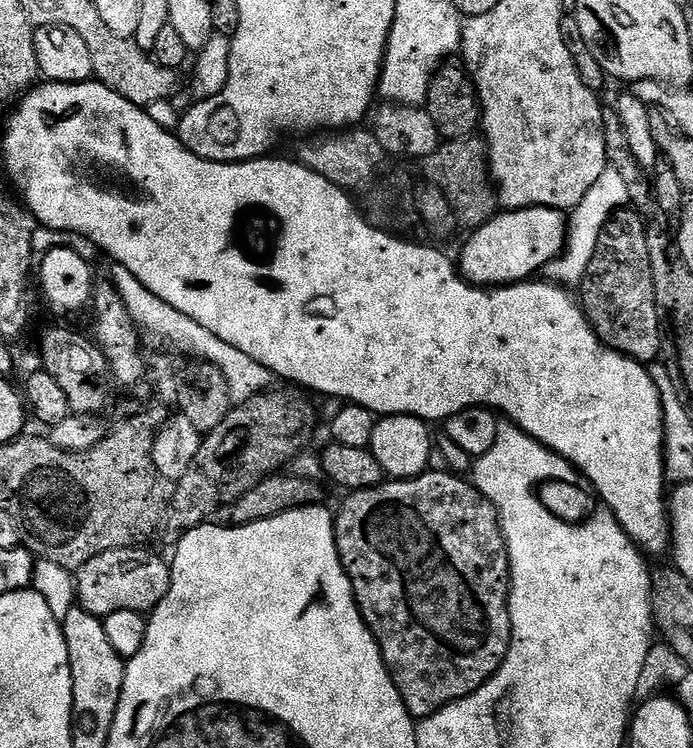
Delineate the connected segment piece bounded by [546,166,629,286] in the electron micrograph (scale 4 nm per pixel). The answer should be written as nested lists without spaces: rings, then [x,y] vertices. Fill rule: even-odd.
[[[611,166],[605,168],[602,178],[598,178],[598,182],[594,182],[594,186],[590,186],[586,198],[582,198],[582,202],[576,208],[571,209],[568,220],[568,240],[564,243],[562,255],[548,265],[547,279],[559,282],[564,286],[579,285],[580,281],[584,279],[584,271],[588,269],[588,263],[596,249],[598,234],[602,230],[602,226],[615,212],[619,212],[628,203],[626,182],[622,182],[618,170],[614,170]]]

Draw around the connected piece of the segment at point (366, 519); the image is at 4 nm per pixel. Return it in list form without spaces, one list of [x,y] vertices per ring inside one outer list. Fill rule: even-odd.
[[[427,470],[411,480],[389,479],[377,488],[351,493],[347,497],[349,500],[341,506],[340,513],[337,511],[334,516],[334,547],[340,555],[344,573],[352,583],[356,605],[360,608],[366,626],[372,631],[372,637],[378,642],[386,670],[400,692],[406,710],[417,721],[433,716],[455,700],[461,700],[478,691],[500,669],[508,647],[512,644],[512,627],[508,613],[508,548],[504,545],[500,516],[492,503],[476,489],[475,483],[465,480],[448,470]]]

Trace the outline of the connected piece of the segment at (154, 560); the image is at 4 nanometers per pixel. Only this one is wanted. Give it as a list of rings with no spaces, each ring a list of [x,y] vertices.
[[[147,547],[119,548],[98,554],[86,567],[79,569],[76,580],[76,598],[79,607],[91,616],[101,618],[120,610],[151,613],[166,598],[170,590],[172,569],[167,559],[147,552]]]

